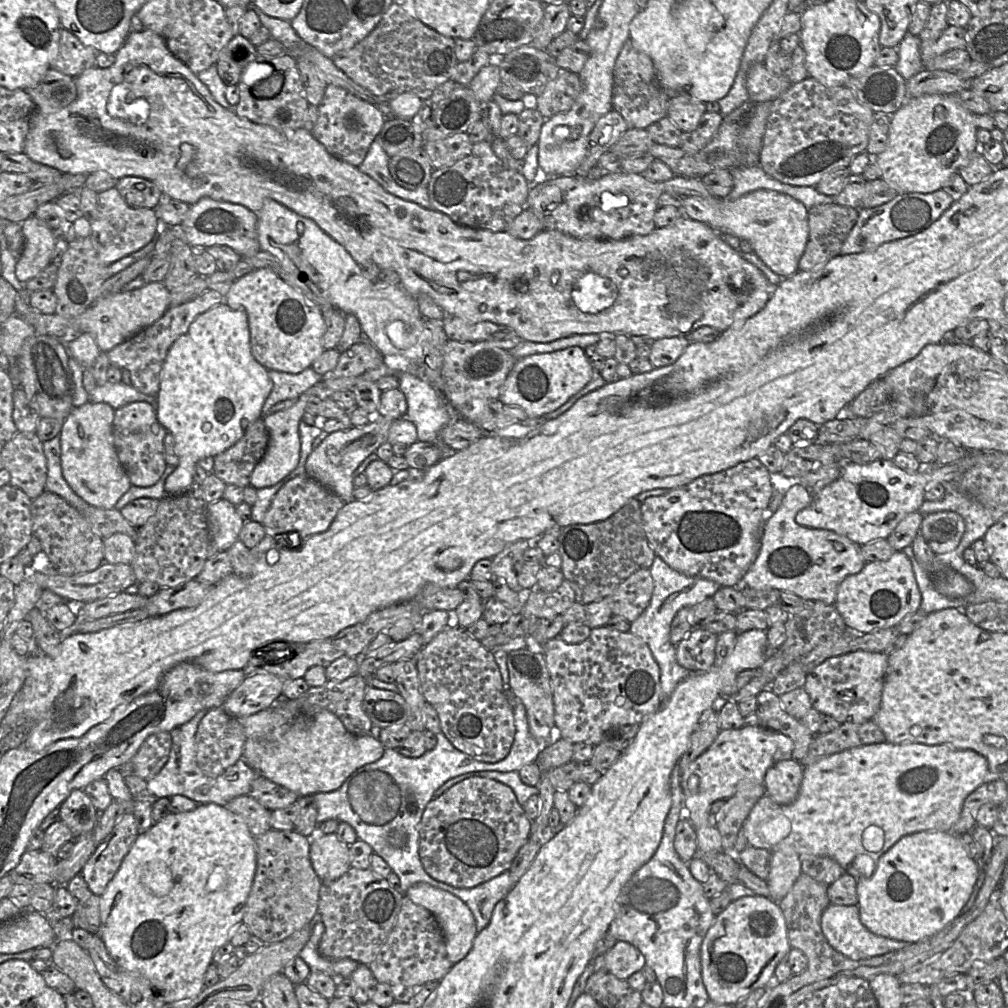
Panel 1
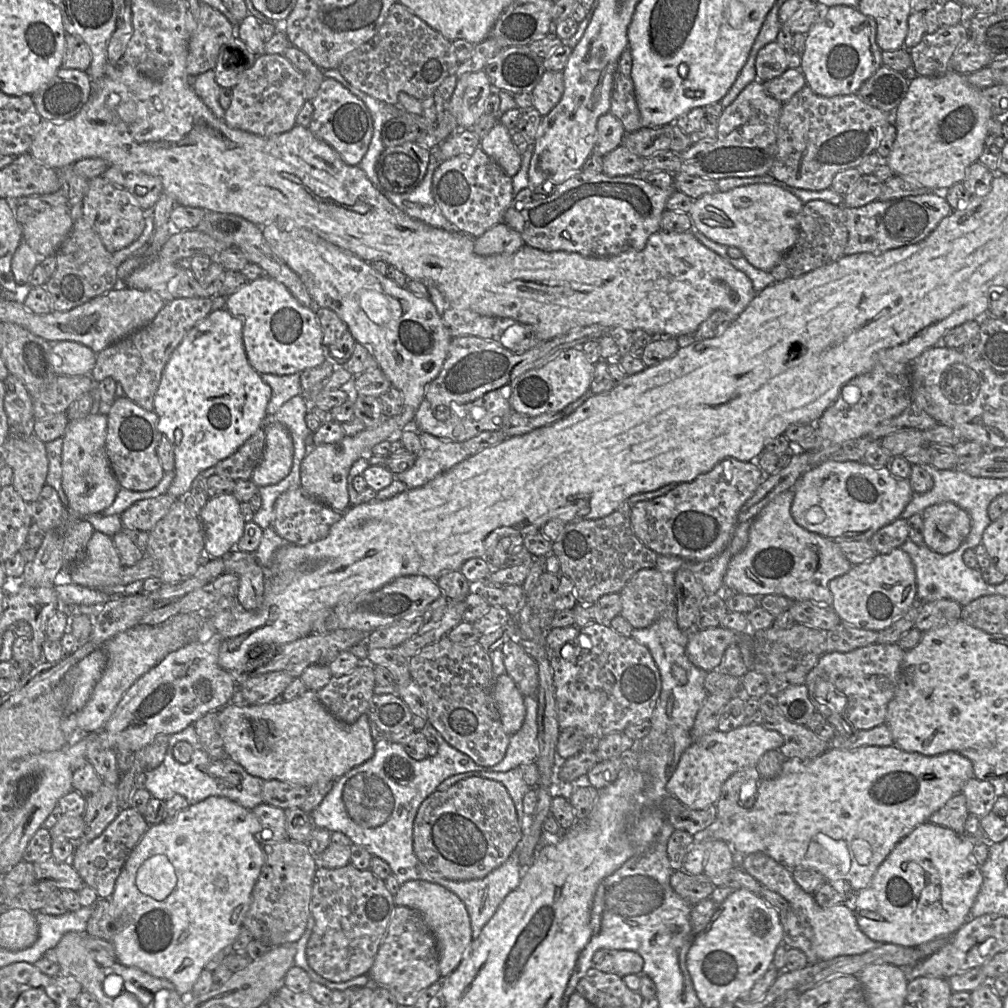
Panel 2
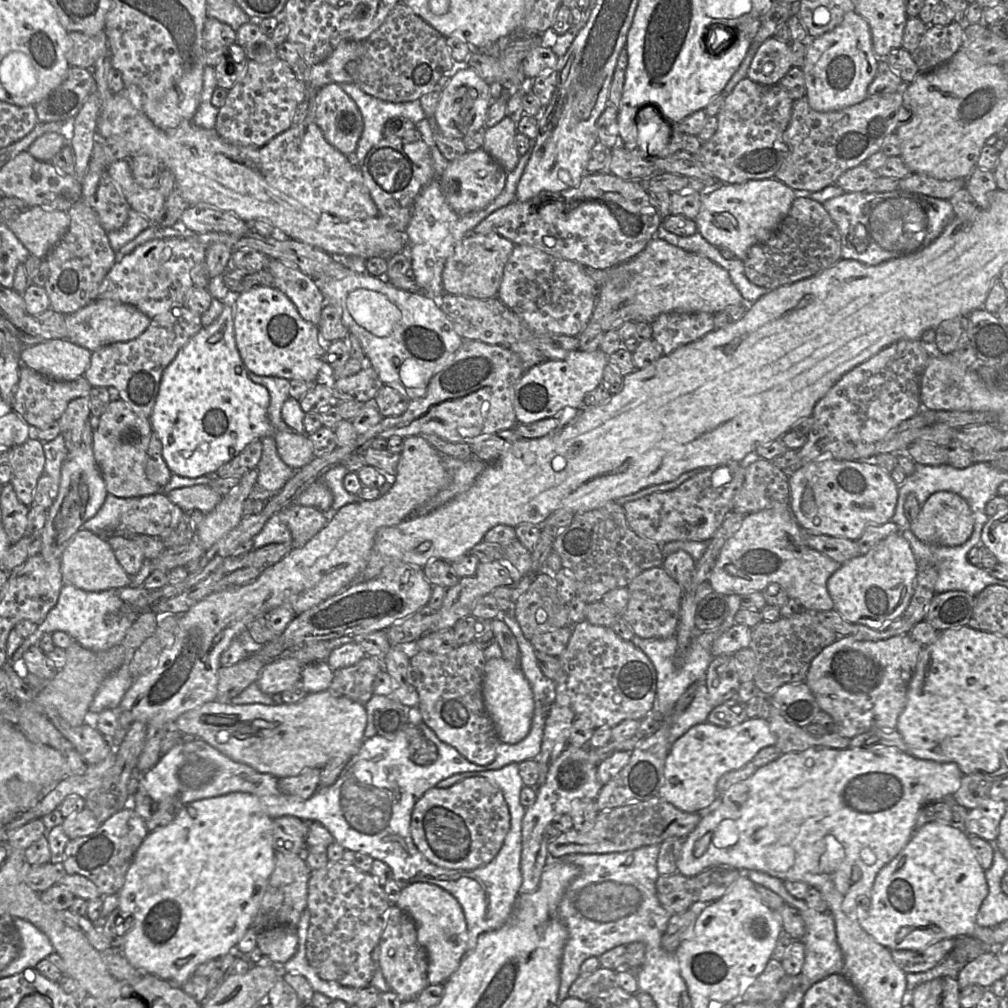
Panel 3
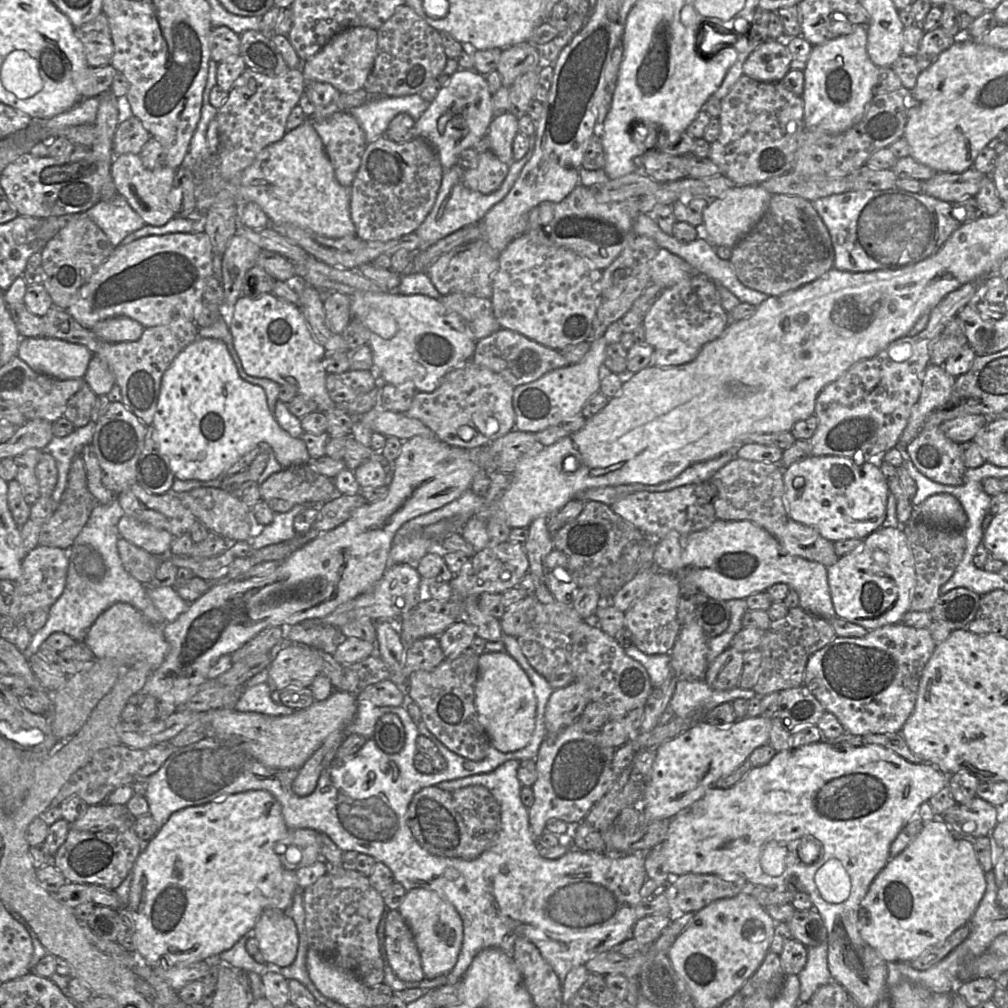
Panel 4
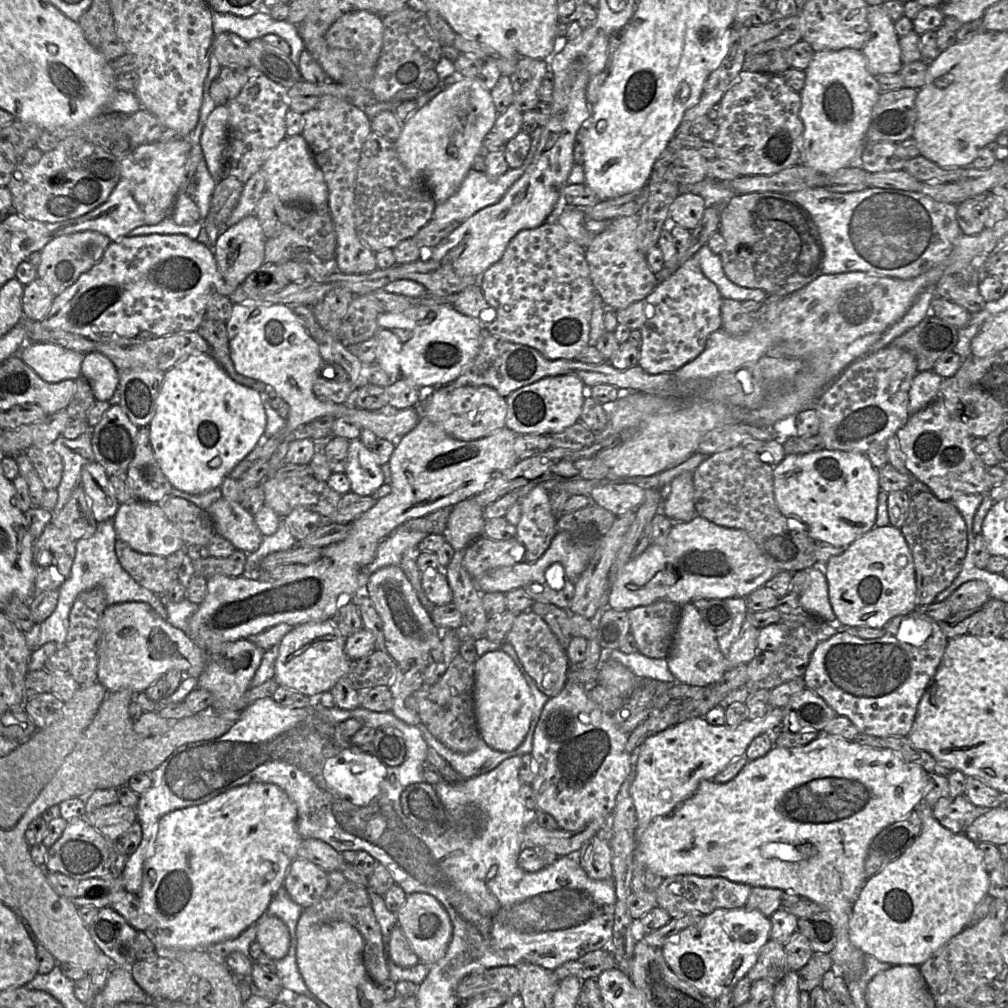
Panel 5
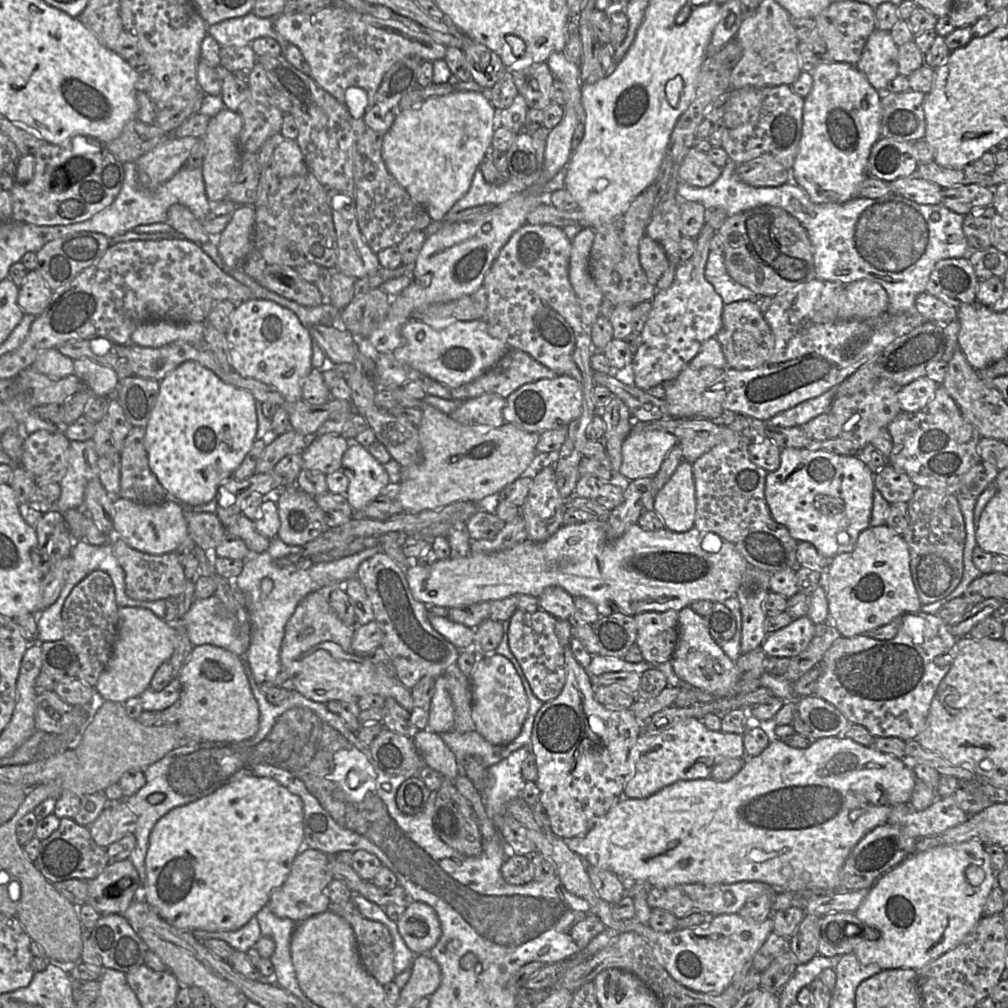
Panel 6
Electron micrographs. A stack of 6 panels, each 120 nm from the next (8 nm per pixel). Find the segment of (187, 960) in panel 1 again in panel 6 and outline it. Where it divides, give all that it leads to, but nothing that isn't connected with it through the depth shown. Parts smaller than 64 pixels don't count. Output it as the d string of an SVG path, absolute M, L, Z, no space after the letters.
M245 776L234 781L212 794L194 802L176 807L158 820L154 826L146 855L146 883L140 896L156 909L162 919L180 930L235 931L243 927L253 916L256 916L268 904L272 892L287 879L294 858L302 851L304 840L303 801L276 780L267 777Z

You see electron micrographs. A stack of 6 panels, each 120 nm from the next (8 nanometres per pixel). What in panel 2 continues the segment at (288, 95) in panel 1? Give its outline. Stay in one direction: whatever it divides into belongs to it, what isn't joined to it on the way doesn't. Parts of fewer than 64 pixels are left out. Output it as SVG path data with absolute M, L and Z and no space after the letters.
M262 54L254 64L242 72L239 82L232 88L232 101L225 110L224 122L232 129L243 130L258 136L270 137L290 131L296 125L296 116L305 103L302 74L283 54Z

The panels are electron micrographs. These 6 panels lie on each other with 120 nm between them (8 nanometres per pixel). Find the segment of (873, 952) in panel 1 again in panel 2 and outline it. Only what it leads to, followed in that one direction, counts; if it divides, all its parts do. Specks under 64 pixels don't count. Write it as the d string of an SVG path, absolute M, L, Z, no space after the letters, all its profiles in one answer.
M804 892L797 897L801 903L798 909L793 909L797 915L804 915L814 932L814 948L819 961L827 961L839 956L859 955L883 945L882 942L873 941L859 928L857 918L851 904L839 904L829 908L820 907L812 894Z

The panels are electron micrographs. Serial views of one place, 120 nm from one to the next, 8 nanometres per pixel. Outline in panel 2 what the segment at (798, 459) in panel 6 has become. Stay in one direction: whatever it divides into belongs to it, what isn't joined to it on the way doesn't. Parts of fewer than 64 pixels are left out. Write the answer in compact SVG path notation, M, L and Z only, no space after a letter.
M826 461L809 468L794 487L791 514L794 521L805 529L830 539L869 541L880 528L899 518L913 496L909 479L892 475L889 467L875 468L858 461Z

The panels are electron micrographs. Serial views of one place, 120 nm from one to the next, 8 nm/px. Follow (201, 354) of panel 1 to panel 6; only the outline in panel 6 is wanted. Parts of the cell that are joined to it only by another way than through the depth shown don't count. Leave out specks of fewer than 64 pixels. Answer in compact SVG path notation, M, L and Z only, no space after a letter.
M191 360L181 363L161 379L159 383L158 396L152 408L148 423L145 426L144 447L147 452L149 467L169 494L190 505L205 504L215 497L217 489L223 481L233 477L234 470L241 464L245 455L252 448L258 428L256 399L249 391L225 383L213 371Z

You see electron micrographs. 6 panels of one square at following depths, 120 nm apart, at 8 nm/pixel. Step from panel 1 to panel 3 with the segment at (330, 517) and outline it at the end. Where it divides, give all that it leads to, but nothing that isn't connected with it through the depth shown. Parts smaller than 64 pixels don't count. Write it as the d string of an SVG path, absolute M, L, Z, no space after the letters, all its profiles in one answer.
M292 503L285 509L285 523L292 534L295 548L304 546L329 521L329 514L311 506Z

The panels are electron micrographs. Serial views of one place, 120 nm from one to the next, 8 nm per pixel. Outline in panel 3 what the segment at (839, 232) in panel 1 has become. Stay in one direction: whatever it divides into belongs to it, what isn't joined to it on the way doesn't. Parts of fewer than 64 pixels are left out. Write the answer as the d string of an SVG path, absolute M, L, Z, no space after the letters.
M796 197L789 213L769 239L753 245L744 260L747 279L774 290L813 277L841 259L841 236L823 205L806 197Z

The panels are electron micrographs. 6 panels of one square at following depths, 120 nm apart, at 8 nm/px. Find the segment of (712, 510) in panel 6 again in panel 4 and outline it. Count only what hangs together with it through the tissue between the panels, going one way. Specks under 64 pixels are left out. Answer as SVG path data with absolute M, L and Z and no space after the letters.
M735 456L710 481L716 487L713 505L717 519L748 520L774 536L787 553L819 562L826 567L838 560L834 542L822 537L815 528L796 522L790 517L785 502L783 470L779 464L756 462Z

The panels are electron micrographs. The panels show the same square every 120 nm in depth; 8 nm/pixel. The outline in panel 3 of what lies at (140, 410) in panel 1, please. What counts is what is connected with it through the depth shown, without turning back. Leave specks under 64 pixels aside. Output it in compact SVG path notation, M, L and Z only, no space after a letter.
M123 400L111 401L100 416L100 423L93 432L92 448L95 461L105 482L107 492L120 498L142 497L160 492L161 487L151 482L145 473L147 448L152 427L150 418L137 415Z

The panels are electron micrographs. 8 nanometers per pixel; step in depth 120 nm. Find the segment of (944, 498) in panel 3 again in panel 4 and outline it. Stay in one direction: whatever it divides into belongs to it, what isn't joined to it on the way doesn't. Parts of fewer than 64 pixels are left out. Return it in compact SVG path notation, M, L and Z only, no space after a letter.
M951 494L931 495L914 508L916 515L934 526L964 529L967 523L967 515L961 503Z

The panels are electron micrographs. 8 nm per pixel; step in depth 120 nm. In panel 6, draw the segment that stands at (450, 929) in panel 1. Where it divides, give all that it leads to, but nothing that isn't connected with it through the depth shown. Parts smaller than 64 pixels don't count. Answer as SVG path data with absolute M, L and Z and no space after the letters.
M421 901L408 903L396 924L404 942L415 955L427 954L442 934L436 911Z

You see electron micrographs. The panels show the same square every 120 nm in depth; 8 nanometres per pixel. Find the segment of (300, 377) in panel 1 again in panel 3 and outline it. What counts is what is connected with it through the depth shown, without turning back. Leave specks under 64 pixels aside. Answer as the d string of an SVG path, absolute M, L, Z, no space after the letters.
M246 368L250 380L267 388L270 403L267 416L272 425L281 431L293 431L282 420L281 410L284 402L289 398L290 380L280 377L259 376Z

